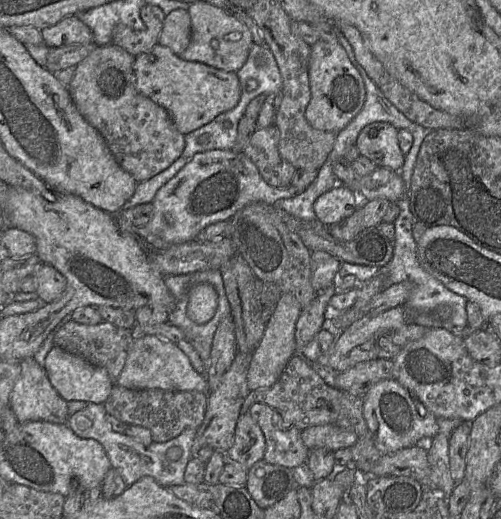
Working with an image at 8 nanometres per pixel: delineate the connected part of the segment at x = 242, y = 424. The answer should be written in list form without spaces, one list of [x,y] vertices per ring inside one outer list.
[[[249,412],[241,415],[235,429],[232,447],[225,453],[228,461],[237,462],[249,470],[261,461],[266,450],[262,429]]]

